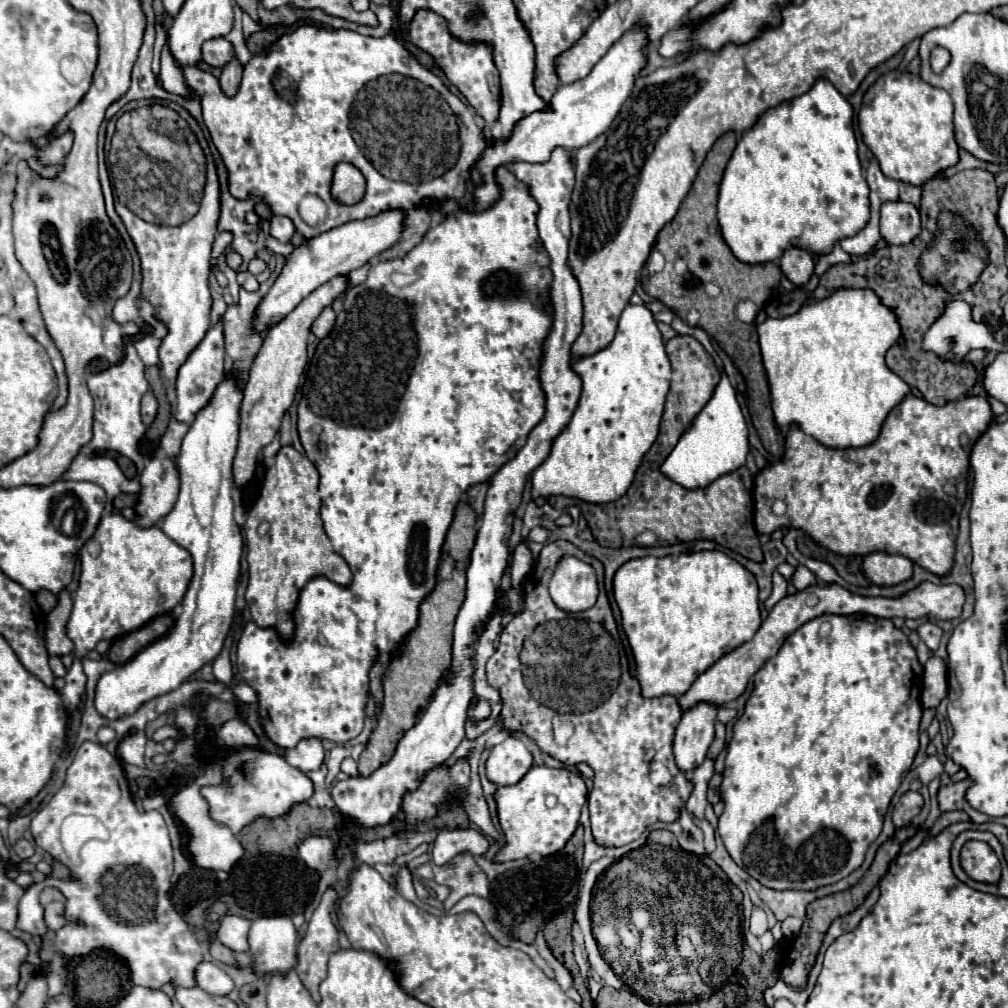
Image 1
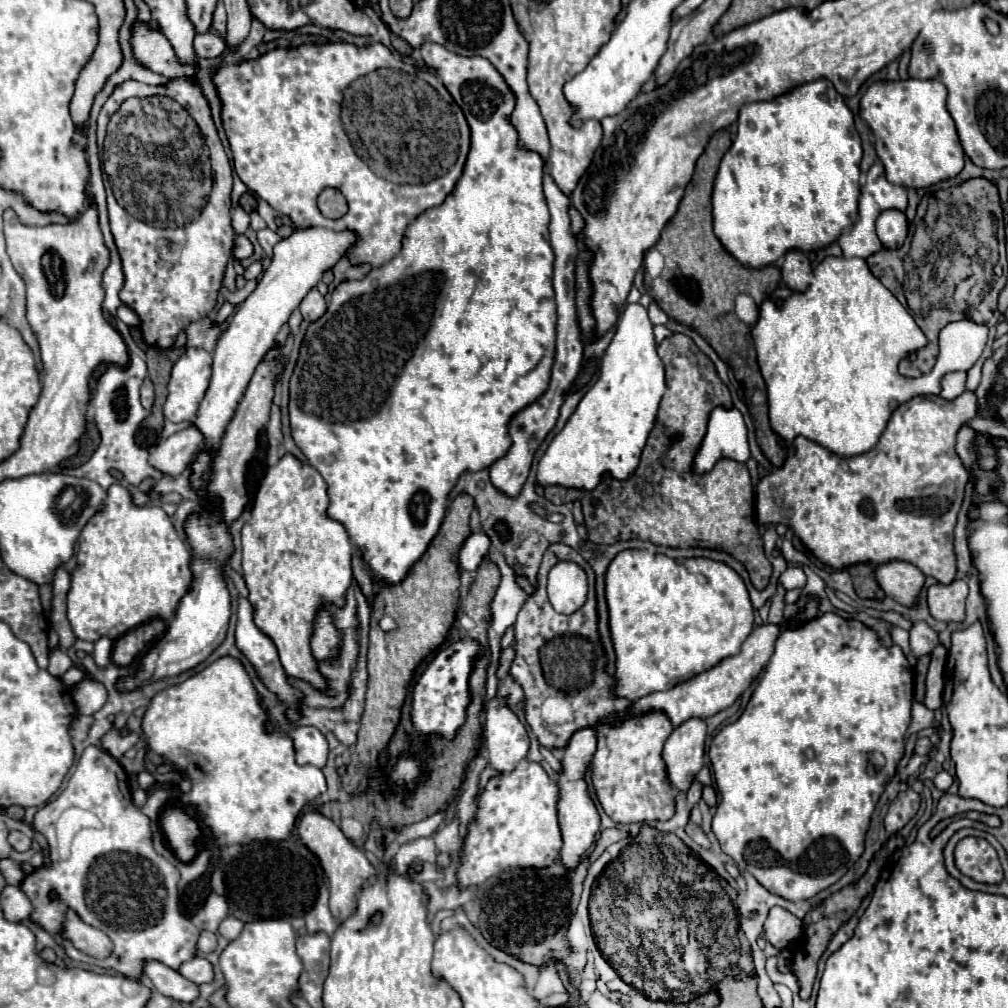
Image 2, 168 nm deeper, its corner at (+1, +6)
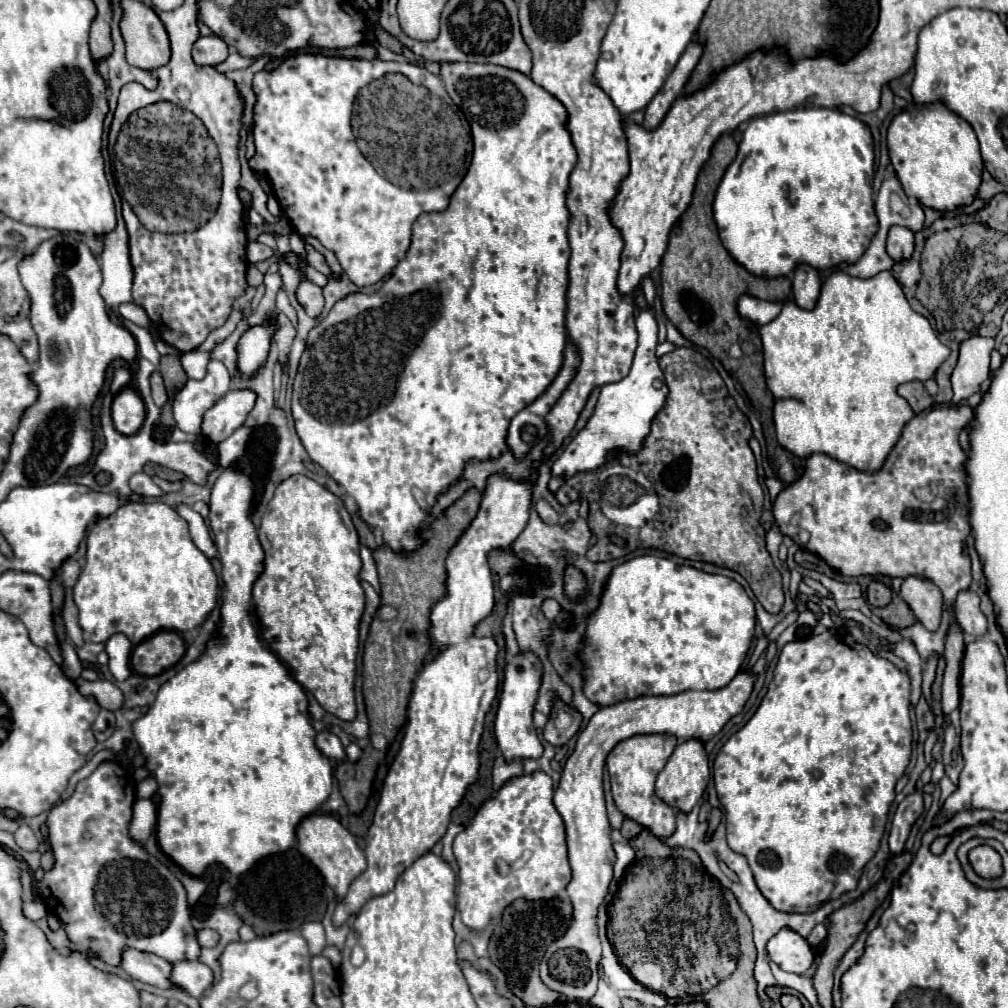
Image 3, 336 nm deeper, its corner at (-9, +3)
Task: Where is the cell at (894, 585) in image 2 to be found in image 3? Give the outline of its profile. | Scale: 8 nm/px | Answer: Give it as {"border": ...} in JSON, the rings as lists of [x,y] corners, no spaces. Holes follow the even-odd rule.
{"border":[[[908,576],[900,586],[900,596],[924,628],[938,628],[942,616],[942,592],[934,582],[922,576]]]}

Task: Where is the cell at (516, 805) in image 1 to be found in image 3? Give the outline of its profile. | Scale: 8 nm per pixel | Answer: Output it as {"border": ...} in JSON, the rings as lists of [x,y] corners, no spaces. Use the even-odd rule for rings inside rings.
{"border":[[[532,772],[532,774],[522,774],[522,776],[516,776],[516,778],[510,778],[510,780],[498,790],[498,794],[496,794],[494,798],[490,798],[490,800],[486,800],[486,802],[482,804],[482,808],[478,810],[476,818],[472,820],[472,824],[470,824],[464,832],[460,832],[460,834],[454,838],[454,856],[456,856],[458,868],[460,868],[460,872],[458,872],[458,910],[460,910],[462,920],[464,920],[466,926],[470,926],[470,928],[474,928],[474,930],[480,932],[480,930],[486,928],[488,920],[502,916],[504,908],[506,908],[512,900],[516,900],[518,896],[524,896],[524,898],[528,898],[528,900],[540,900],[540,898],[552,898],[552,896],[556,896],[562,888],[566,888],[566,884],[568,884],[572,872],[570,872],[568,854],[566,854],[564,822],[562,822],[562,816],[558,814],[558,810],[554,808],[552,794],[554,794],[552,778],[550,778],[548,774],[544,774],[544,772]]]}

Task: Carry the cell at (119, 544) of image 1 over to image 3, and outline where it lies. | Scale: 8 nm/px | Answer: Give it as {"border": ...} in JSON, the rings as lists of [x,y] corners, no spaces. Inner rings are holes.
{"border":[[[132,500],[124,506],[120,506],[114,514],[106,516],[104,520],[98,520],[92,528],[90,528],[90,534],[86,538],[86,566],[82,568],[82,574],[78,578],[78,584],[74,588],[74,602],[76,602],[76,608],[78,608],[78,618],[80,618],[80,626],[82,630],[88,634],[88,638],[92,642],[106,642],[112,634],[126,634],[126,638],[136,646],[140,644],[144,638],[160,632],[160,630],[172,630],[172,632],[186,632],[186,630],[192,630],[196,626],[200,626],[206,616],[212,612],[212,608],[216,606],[216,594],[218,594],[218,578],[216,578],[216,572],[212,568],[212,562],[196,548],[196,544],[192,542],[190,534],[188,534],[188,526],[186,526],[186,520],[182,520],[174,508],[170,508],[168,504],[164,502],[142,502],[142,500]]]}

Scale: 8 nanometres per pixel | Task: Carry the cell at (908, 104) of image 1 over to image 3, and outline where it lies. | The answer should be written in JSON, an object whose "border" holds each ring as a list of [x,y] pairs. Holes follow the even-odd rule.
{"border":[[[940,100],[932,104],[910,102],[902,114],[894,116],[888,126],[888,152],[890,152],[890,162],[896,170],[896,176],[906,196],[918,198],[924,206],[936,210],[950,210],[960,204],[970,204],[978,192],[982,180],[982,168],[984,168],[978,150],[978,138],[972,126],[966,120],[962,120],[958,114],[948,110],[946,104]]]}

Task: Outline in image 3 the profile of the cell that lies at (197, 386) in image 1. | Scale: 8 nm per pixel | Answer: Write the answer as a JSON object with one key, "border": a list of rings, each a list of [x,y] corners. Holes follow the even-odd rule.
{"border":[[[210,360],[208,372],[202,380],[186,380],[174,398],[174,420],[182,432],[200,434],[200,422],[208,408],[212,408],[228,390],[230,374],[218,360]]]}

